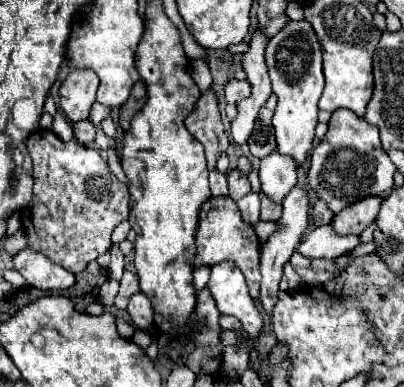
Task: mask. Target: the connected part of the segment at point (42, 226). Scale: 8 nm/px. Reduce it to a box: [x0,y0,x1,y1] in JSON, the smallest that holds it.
[21,129,129,273]

